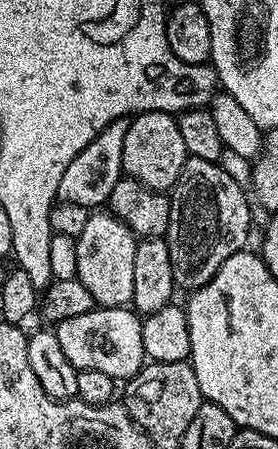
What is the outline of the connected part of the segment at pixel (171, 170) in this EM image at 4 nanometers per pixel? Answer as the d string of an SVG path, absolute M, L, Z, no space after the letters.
M139 112L130 120L124 137L122 171L157 192L173 189L188 158L178 121L169 112Z

